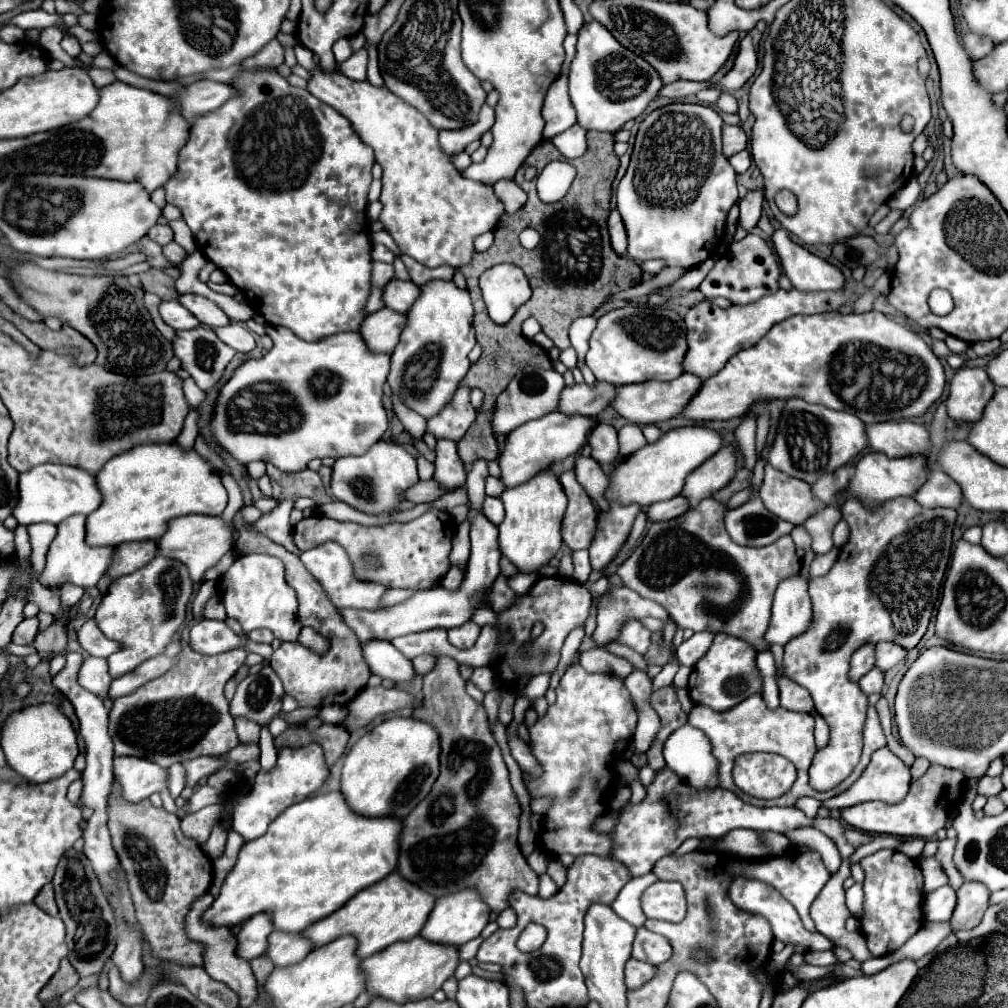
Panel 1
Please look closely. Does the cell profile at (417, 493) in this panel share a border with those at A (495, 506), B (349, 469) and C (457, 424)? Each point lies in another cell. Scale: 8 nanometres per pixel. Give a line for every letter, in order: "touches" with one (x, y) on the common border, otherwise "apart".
A: apart
B: touches (409, 488)
C: apart

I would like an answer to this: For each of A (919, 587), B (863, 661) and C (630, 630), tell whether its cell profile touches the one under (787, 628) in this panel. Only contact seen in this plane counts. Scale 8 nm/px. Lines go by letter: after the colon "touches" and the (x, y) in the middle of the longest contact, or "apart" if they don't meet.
A: touches (810, 600)
B: apart
C: apart

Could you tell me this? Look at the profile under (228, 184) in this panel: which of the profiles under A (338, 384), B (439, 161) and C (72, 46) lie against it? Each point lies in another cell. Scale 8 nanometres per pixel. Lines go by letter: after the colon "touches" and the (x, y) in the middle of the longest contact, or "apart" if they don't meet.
A: touches (302, 338)
B: touches (346, 118)
C: apart

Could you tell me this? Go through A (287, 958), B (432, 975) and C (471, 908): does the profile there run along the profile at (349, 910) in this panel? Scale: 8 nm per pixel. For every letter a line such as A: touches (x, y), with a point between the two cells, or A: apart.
A: touches (309, 939)
B: touches (391, 944)
C: touches (428, 917)

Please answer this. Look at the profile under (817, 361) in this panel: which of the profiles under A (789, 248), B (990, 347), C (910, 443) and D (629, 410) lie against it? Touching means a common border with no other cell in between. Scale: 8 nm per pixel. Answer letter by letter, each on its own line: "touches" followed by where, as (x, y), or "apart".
A: apart
B: apart
C: touches (889, 420)
D: touches (691, 398)

